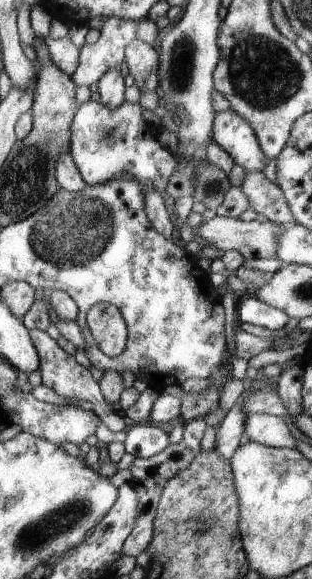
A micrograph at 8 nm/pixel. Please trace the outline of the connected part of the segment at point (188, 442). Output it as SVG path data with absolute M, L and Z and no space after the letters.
M202 417L184 423L183 438L179 443L169 444L161 453L149 458L136 458L131 463L130 468L133 477L128 483L133 486L135 493L139 495L139 515L137 516L135 529L131 531L123 544L122 555L136 558L149 547L149 543L153 539L154 517L160 502L160 495L169 479L173 479L179 471L187 469L195 461L195 458L199 455L201 439L206 429L207 423Z

